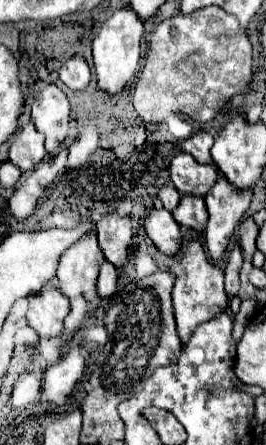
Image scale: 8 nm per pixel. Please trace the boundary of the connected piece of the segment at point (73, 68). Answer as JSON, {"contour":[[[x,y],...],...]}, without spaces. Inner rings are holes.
{"contour":[[[73,56],[61,66],[59,78],[67,88],[71,88],[75,92],[81,92],[81,90],[87,88],[89,80],[91,80],[91,70],[81,56]]]}

